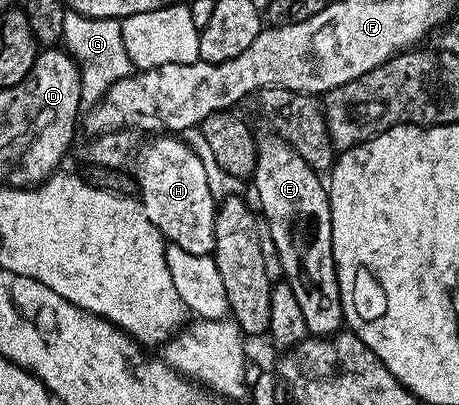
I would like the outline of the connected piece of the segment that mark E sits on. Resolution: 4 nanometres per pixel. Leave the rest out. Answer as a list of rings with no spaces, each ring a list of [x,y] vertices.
[[[269,132],[269,135],[266,138],[263,136],[257,138],[257,168],[253,171],[251,175],[251,183],[253,182],[253,186],[257,189],[257,198],[261,201],[261,210],[260,213],[263,215],[265,213],[265,218],[269,221],[269,230],[267,230],[267,237],[271,240],[275,240],[275,249],[279,251],[279,256],[281,257],[281,273],[283,275],[284,281],[289,282],[291,284],[291,288],[295,292],[295,300],[299,300],[299,309],[303,312],[303,320],[307,320],[307,328],[311,332],[321,332],[321,330],[325,326],[325,322],[338,322],[338,324],[344,323],[345,317],[343,316],[343,304],[341,303],[341,293],[339,292],[339,280],[337,279],[337,265],[335,264],[335,260],[333,259],[333,233],[331,232],[331,208],[329,207],[329,192],[326,186],[326,183],[323,181],[322,175],[318,173],[318,171],[313,170],[311,168],[311,164],[307,164],[307,160],[303,160],[303,156],[299,156],[299,152],[295,152],[295,148],[290,146],[288,142],[285,141],[284,138],[278,136],[276,133]]]

